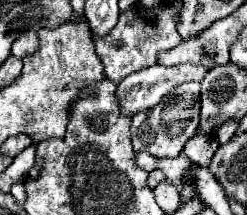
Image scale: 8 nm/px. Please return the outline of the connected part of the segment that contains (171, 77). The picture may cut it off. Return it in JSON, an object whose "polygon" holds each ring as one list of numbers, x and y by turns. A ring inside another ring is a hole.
{"polygon":[[181,64,181,66,151,66,147,70,139,70,139,74,129,74,127,78,123,78,123,82,117,84,117,98,121,104,121,110,125,114,137,114,143,110,153,108,167,92,171,92,173,88,177,88,183,82,201,82,205,78,205,74,209,72,209,68,205,64]]}

